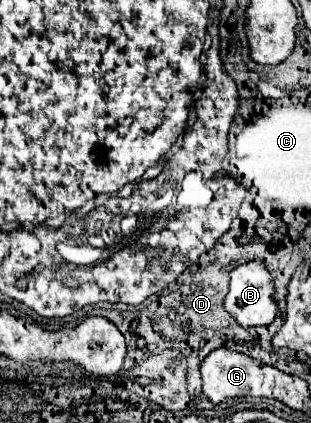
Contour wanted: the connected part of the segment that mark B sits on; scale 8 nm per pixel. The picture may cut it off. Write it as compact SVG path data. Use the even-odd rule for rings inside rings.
M256 261L244 263L230 273L230 289L228 289L228 295L224 299L224 307L232 315L232 319L238 321L244 329L258 327L258 325L270 325L274 321L278 307L276 307L276 301L272 297L274 289L272 289L270 281L272 281L270 273Z

